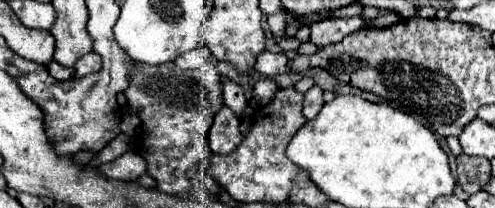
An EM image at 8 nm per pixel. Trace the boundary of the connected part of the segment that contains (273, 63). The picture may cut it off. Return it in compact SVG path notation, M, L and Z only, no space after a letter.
M262 52L256 60L256 70L262 72L264 76L278 76L282 72L288 72L288 58L284 54L272 54L272 52Z

